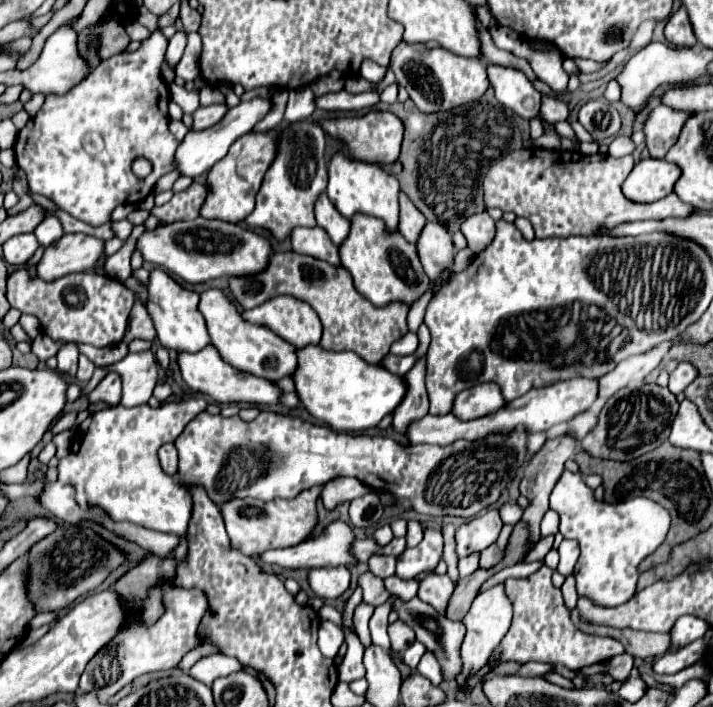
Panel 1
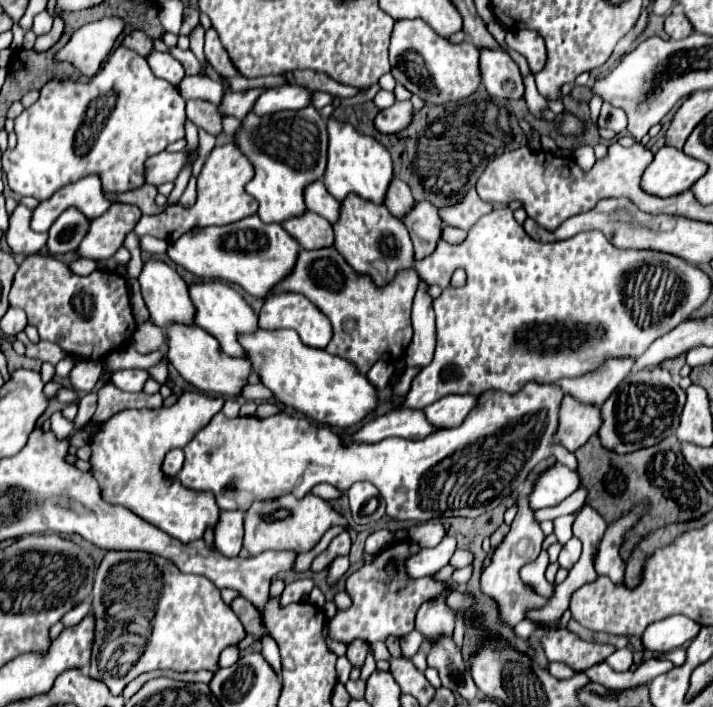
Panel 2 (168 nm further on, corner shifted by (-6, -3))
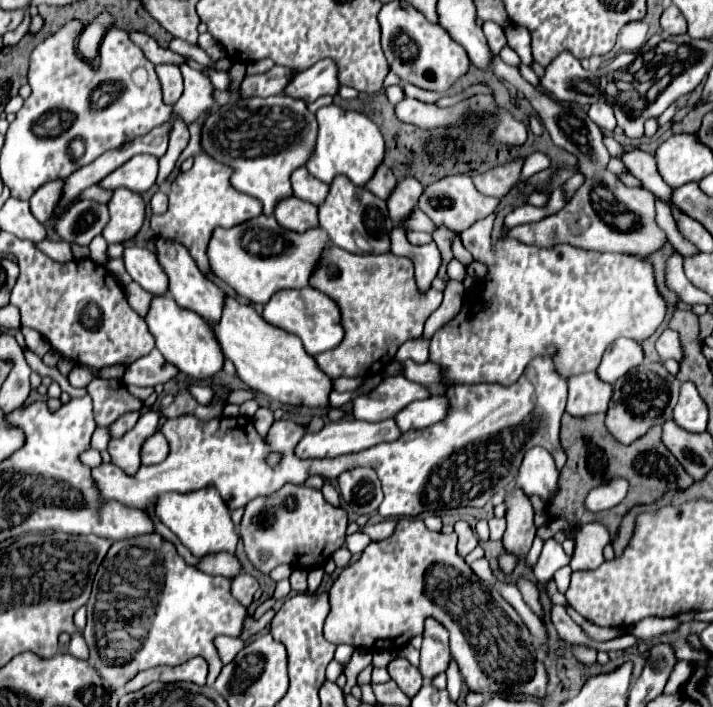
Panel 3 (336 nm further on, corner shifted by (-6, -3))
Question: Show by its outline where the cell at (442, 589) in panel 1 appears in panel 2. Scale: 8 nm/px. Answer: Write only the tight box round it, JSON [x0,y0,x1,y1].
[416,598,454,646]

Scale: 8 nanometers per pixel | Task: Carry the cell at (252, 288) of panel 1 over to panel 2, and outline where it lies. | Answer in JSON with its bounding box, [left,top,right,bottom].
[274,246,418,374]

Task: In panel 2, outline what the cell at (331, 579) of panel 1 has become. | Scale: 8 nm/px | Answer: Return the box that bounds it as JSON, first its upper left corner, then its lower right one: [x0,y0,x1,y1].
[328,556,350,586]

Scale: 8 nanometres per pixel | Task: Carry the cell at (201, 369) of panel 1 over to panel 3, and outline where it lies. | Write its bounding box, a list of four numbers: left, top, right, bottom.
[146,296,226,380]

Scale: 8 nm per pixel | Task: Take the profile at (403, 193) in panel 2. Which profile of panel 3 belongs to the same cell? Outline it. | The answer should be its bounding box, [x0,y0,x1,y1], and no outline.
[366,164,396,200]

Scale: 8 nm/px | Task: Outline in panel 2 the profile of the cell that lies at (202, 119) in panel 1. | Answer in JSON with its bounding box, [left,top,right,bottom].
[220,88,266,118]

